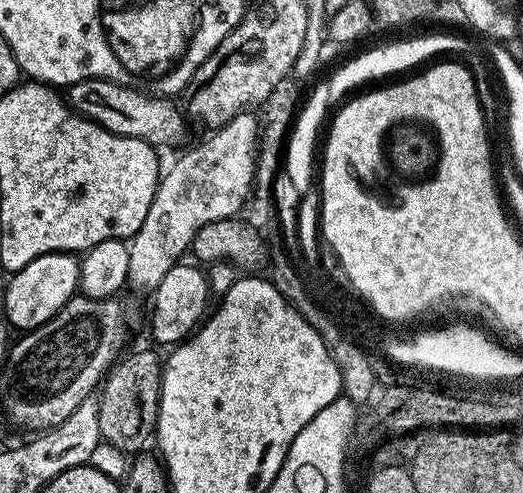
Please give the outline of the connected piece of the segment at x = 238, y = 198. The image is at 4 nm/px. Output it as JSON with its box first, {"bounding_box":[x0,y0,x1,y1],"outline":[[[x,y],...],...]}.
{"bounding_box":[130,111,261,289],"outline":[[[245,111],[237,114],[230,122],[217,128],[211,135],[212,138],[202,142],[194,149],[180,156],[174,163],[170,172],[159,178],[156,193],[153,195],[152,205],[144,219],[142,228],[134,234],[130,248],[130,278],[131,284],[138,287],[156,289],[160,281],[172,269],[175,263],[183,258],[182,250],[189,248],[194,234],[204,225],[212,221],[235,218],[251,196],[257,166],[256,152],[260,143],[261,124],[258,125],[254,113]]]}

